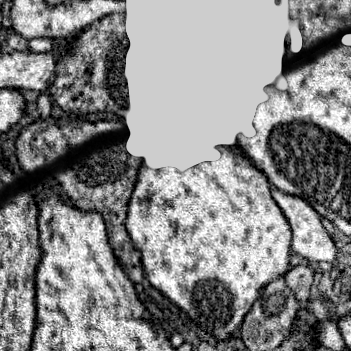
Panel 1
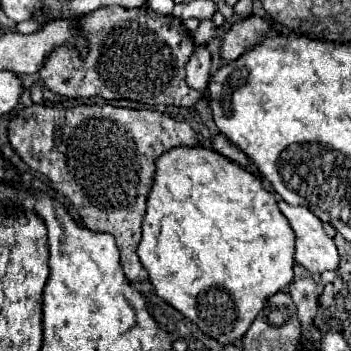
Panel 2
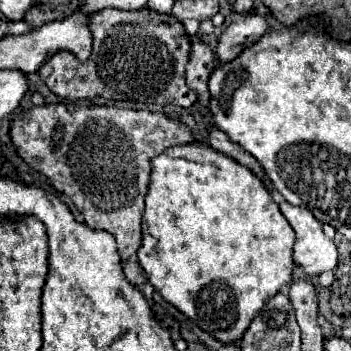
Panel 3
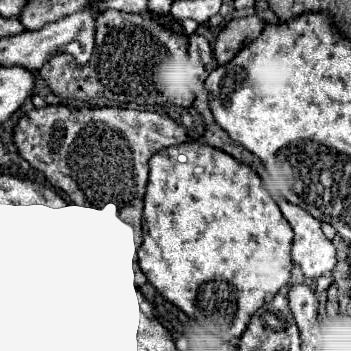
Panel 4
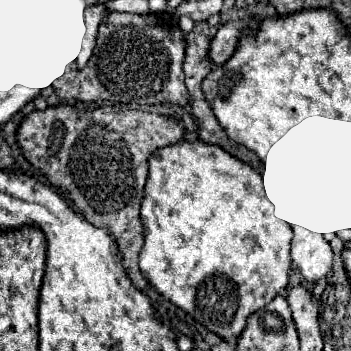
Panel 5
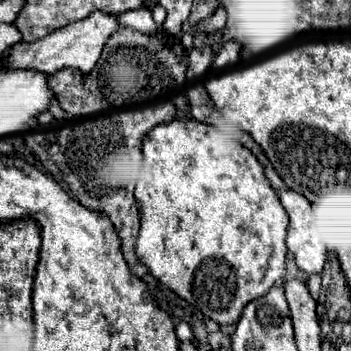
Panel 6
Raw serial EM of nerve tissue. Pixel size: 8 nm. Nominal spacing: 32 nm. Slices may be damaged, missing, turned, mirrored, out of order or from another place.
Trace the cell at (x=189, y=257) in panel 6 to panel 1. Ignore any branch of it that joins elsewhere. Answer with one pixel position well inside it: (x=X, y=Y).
(x=210, y=235)

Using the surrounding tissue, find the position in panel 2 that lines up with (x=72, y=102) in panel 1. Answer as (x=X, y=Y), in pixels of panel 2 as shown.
(x=64, y=86)

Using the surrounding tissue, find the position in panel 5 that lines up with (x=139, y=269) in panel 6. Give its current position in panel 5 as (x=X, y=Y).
(x=143, y=284)

